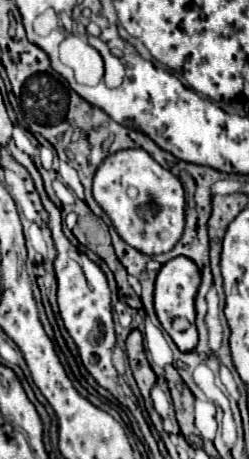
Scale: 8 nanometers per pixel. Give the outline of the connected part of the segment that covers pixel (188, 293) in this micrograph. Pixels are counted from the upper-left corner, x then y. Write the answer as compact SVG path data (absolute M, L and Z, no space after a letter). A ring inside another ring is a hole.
M173 258L167 266L163 266L157 274L155 280L155 292L153 292L153 302L155 302L155 312L161 322L161 326L167 330L167 334L173 338L179 350L191 352L197 346L197 330L195 330L195 306L193 298L199 288L199 270L197 266L187 260L187 258Z

